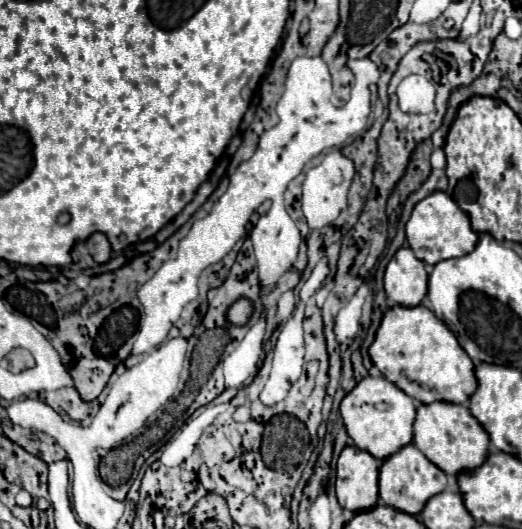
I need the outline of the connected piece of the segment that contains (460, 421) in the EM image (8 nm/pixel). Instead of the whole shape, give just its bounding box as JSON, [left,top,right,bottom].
[414,402,490,476]

